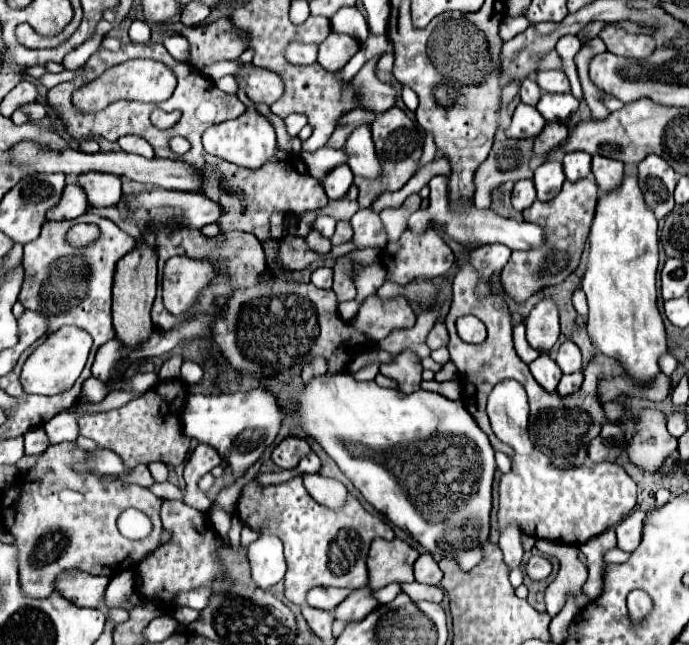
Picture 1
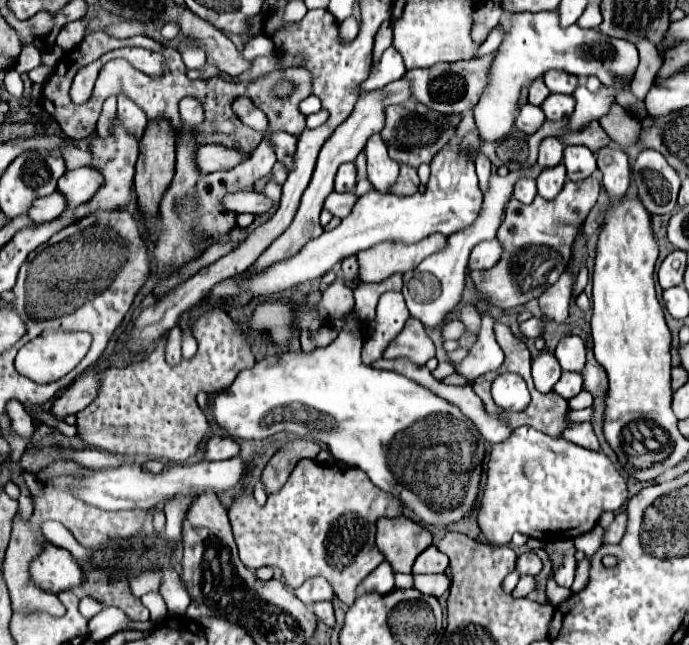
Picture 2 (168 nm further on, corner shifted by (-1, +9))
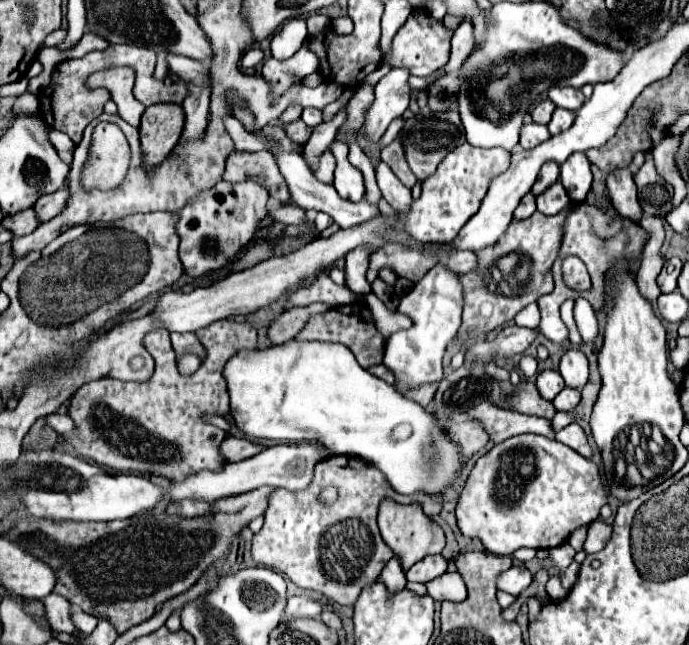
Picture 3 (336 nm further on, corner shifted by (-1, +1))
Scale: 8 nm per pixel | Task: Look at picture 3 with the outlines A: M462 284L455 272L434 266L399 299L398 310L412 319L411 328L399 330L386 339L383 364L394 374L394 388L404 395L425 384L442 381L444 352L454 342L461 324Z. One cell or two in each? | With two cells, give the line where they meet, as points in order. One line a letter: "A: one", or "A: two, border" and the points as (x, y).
A: one

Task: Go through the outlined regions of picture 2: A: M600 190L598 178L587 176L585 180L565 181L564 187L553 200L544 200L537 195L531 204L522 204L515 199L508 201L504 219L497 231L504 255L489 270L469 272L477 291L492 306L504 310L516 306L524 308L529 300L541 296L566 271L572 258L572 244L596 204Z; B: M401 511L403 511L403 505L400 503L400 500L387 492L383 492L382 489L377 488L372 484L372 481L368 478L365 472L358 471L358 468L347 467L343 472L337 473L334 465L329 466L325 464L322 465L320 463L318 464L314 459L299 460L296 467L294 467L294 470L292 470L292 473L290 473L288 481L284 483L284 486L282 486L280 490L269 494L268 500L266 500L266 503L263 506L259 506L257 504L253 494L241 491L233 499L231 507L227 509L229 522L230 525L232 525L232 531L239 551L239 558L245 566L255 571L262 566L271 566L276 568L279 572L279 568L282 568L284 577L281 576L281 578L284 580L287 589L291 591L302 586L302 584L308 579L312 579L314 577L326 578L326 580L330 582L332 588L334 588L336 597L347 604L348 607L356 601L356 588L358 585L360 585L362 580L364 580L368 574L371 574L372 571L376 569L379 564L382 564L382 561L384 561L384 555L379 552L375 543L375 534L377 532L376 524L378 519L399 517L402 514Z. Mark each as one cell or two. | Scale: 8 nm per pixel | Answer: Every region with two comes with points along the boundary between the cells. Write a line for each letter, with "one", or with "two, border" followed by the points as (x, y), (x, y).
A: one
B: one

